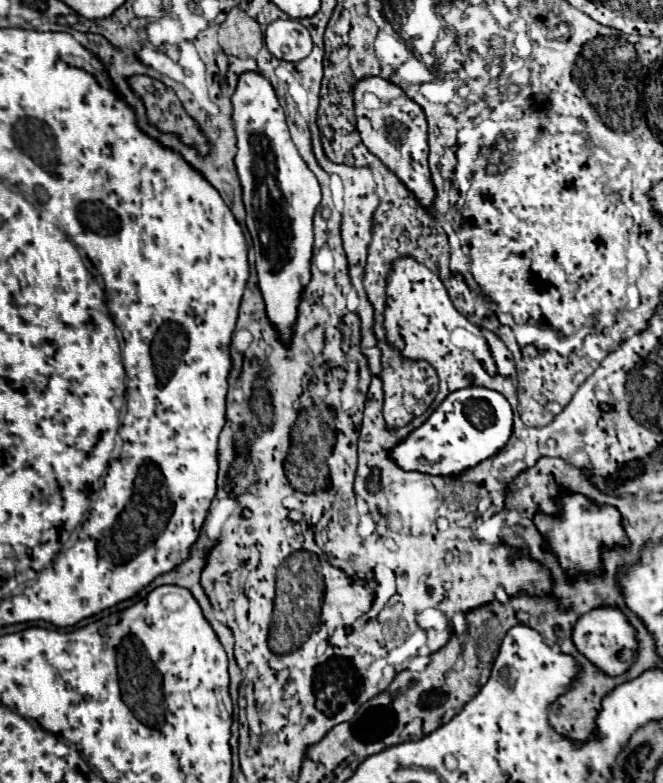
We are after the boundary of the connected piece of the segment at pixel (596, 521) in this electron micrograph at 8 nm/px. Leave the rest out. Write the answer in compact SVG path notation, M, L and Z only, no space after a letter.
M567 494L563 498L563 514L561 518L549 518L543 514L535 516L535 524L549 542L549 548L561 558L563 568L571 576L577 572L591 572L599 574L599 556L601 556L601 546L613 546L613 544L627 544L627 536L621 528L621 516L615 508L611 506L597 506L591 504L587 498L581 494Z

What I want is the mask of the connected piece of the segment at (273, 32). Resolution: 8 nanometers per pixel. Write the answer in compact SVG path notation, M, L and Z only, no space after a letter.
M271 22L265 30L265 44L275 58L289 62L307 58L313 48L309 30L297 22Z

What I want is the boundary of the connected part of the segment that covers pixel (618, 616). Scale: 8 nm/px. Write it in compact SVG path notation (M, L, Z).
M597 608L595 612L583 614L571 638L579 652L607 674L623 674L631 666L631 660L635 660L635 630L627 624L625 616L613 608Z

